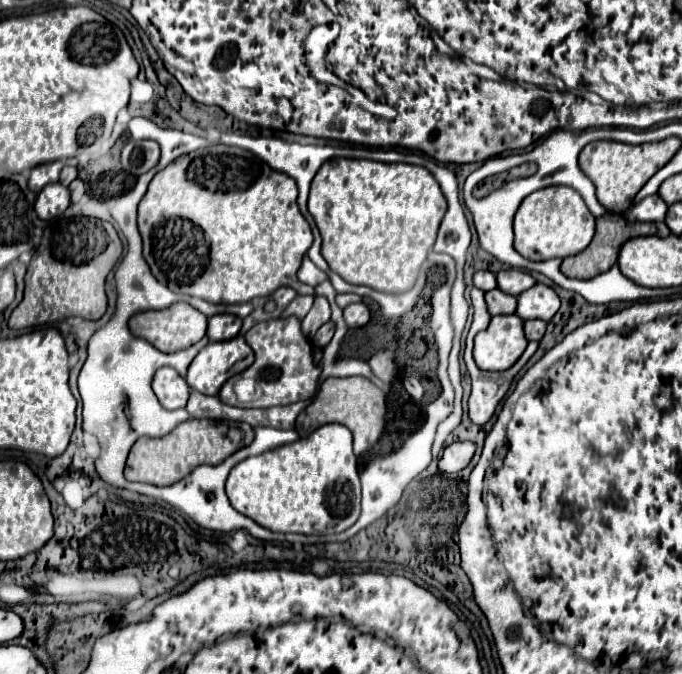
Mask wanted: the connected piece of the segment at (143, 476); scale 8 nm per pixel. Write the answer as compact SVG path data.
M189 418L161 438L139 438L129 452L125 478L131 482L149 482L153 486L171 486L189 476L201 464L221 464L233 452L249 446L251 440L253 428L249 424Z

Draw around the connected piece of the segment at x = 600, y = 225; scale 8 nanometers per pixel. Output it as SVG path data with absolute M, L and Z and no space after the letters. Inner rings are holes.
M607 212L605 216L597 218L597 232L595 232L591 244L583 252L579 252L579 256L569 256L567 260L563 260L561 272L565 276L569 276L569 278L593 278L599 272L607 272L617 262L619 248L627 240L631 240L635 236L649 236L649 234L659 234L659 224L655 224L655 222L635 222L635 224L629 224L623 216Z

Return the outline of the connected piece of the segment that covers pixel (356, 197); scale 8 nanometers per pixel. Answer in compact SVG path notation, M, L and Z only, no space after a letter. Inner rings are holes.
M331 158L311 182L309 212L323 238L321 254L343 280L379 292L401 294L413 288L419 268L435 244L439 224L447 212L447 202L435 176L423 166Z

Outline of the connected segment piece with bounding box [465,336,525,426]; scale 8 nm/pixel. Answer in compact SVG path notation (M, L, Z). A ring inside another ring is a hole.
M467 336L467 348L465 348L465 364L471 374L471 396L469 396L469 418L473 424L483 426L495 412L497 404L503 400L507 394L513 376L525 366L523 360L519 358L517 364L513 364L509 370L503 372L485 372L479 370L475 360L473 360L473 340Z

